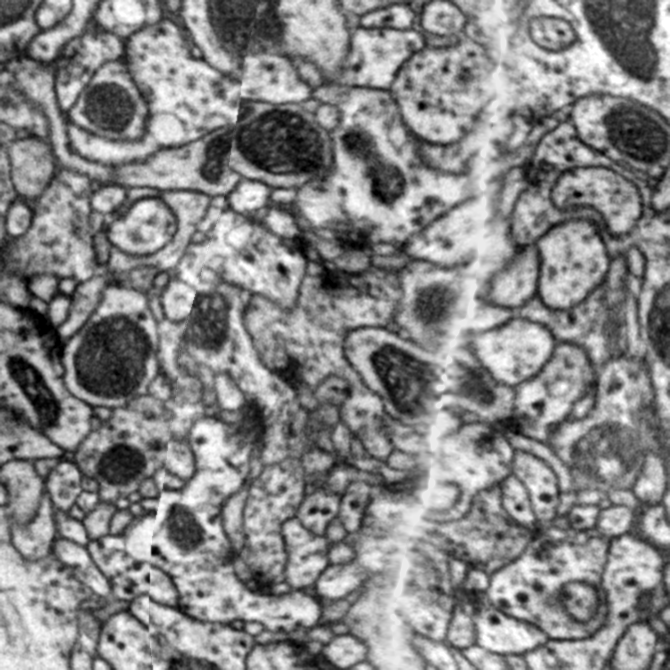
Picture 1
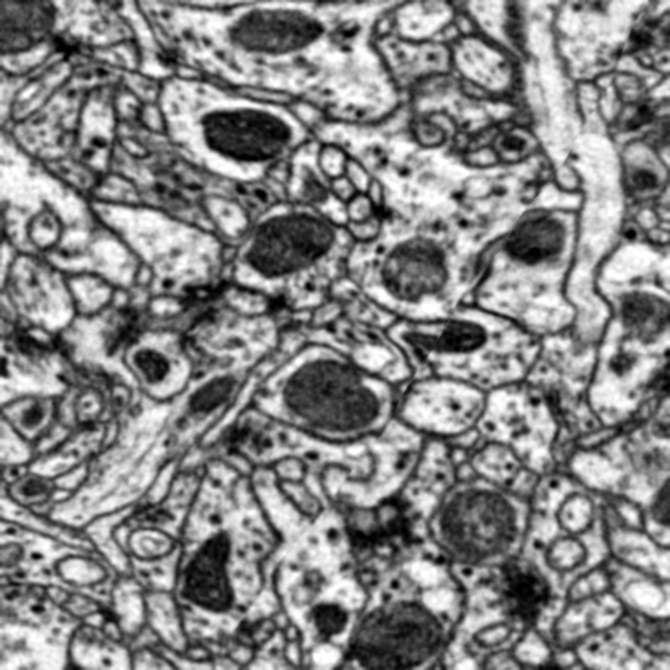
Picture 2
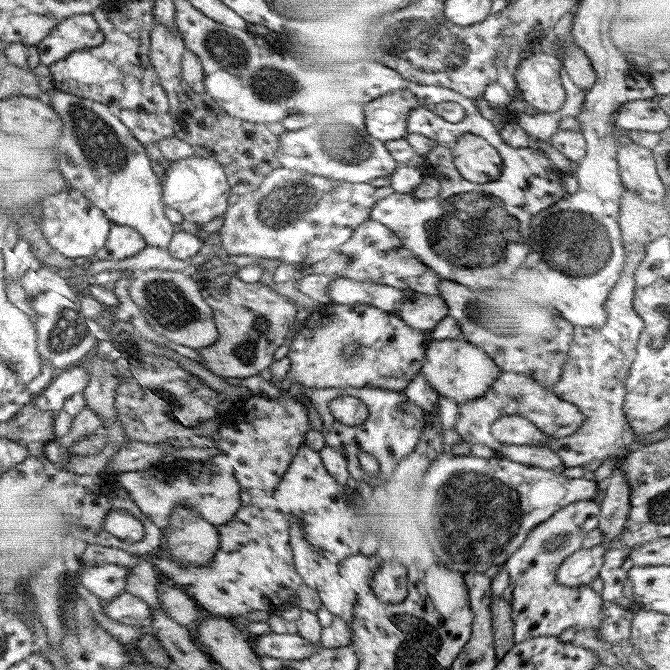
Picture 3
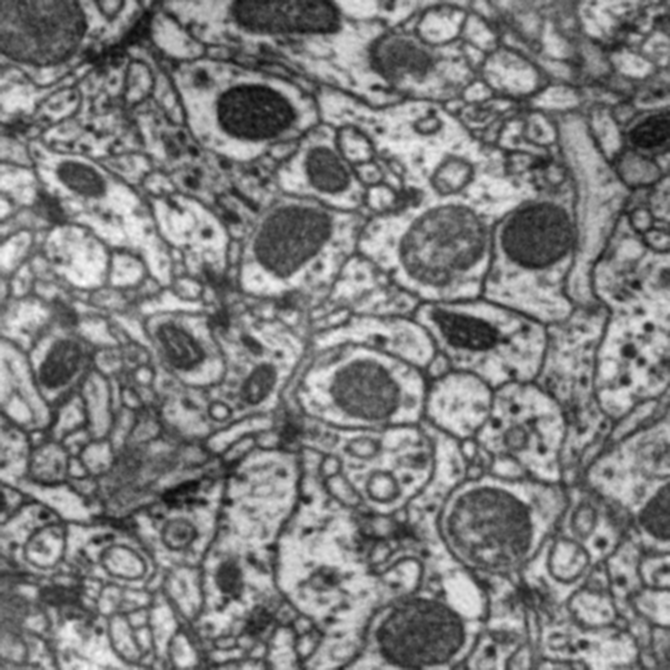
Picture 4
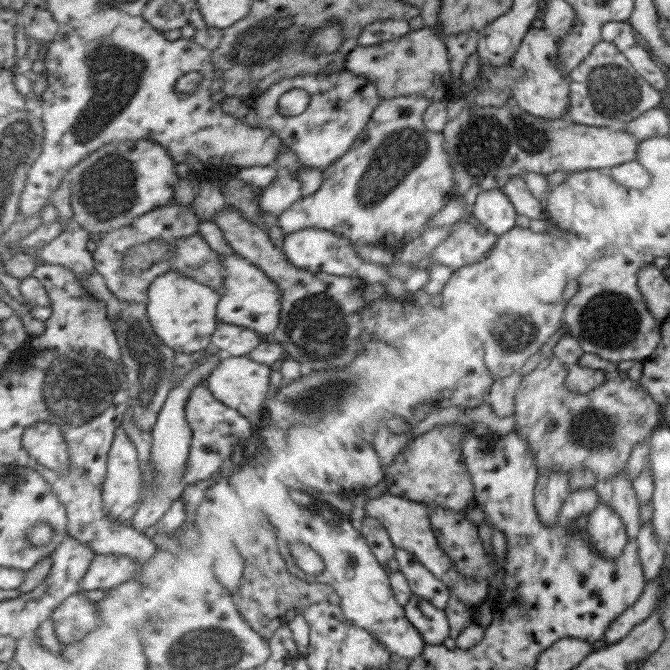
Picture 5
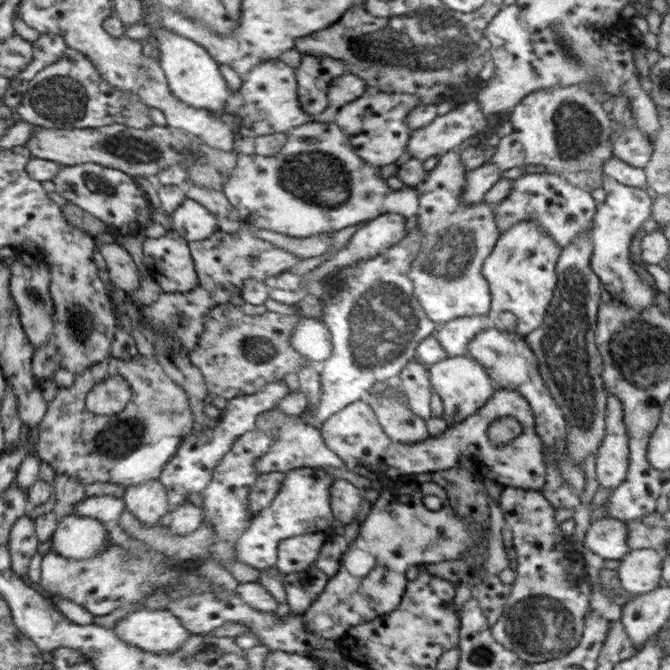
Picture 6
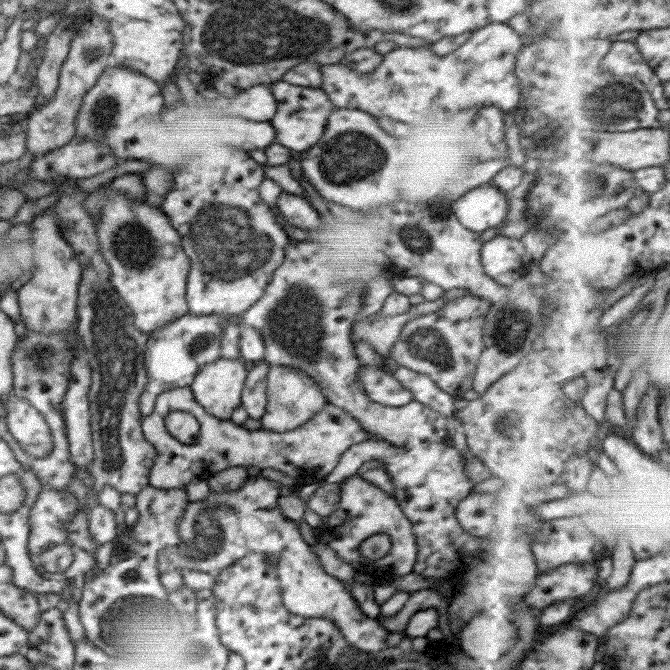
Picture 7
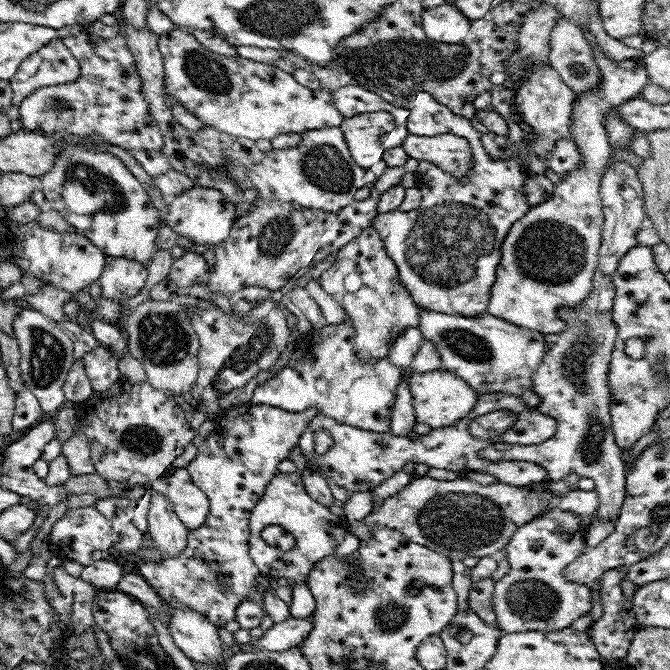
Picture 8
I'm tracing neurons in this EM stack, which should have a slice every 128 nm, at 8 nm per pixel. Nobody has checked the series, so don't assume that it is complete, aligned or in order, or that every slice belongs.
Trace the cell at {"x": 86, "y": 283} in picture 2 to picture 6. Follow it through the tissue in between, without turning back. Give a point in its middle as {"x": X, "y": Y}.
{"x": 123, "y": 271}

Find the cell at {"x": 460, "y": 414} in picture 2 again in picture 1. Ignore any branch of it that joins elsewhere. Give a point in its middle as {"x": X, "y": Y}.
{"x": 514, "y": 353}

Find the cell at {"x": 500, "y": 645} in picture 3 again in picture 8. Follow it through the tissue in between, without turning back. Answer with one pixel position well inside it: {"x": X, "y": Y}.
{"x": 480, "y": 598}

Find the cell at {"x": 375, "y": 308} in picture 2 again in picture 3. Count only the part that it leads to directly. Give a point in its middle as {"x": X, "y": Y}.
{"x": 372, "y": 256}

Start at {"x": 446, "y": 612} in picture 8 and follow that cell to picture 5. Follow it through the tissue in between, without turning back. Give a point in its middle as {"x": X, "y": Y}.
{"x": 338, "y": 652}

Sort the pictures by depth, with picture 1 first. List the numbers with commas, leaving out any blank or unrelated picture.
1, 5, 6, 7, 8, 3, 4, 2

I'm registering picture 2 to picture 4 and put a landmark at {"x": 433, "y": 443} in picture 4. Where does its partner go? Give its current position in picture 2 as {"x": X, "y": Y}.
{"x": 421, "y": 435}

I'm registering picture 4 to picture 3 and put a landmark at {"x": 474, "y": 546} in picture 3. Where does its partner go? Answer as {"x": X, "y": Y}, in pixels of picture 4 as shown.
{"x": 486, "y": 551}

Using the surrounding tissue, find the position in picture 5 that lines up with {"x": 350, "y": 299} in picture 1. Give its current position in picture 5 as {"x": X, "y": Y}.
{"x": 394, "y": 320}

